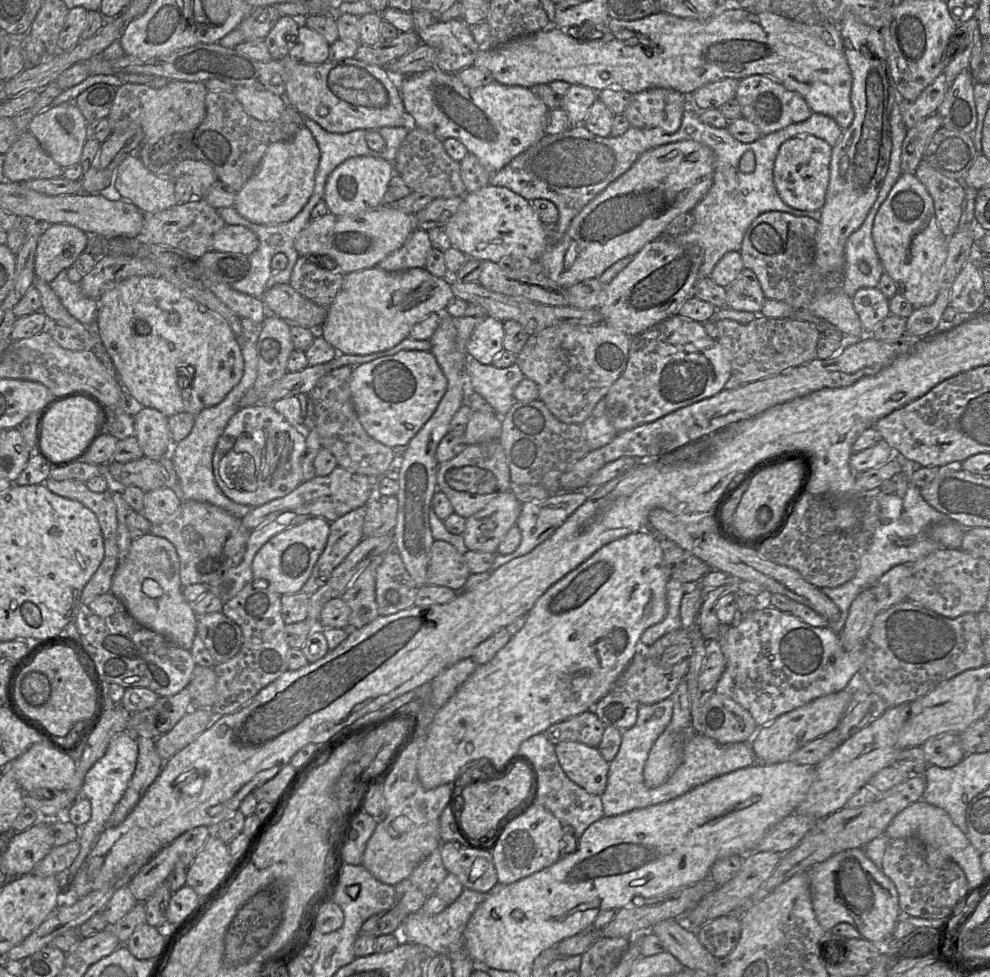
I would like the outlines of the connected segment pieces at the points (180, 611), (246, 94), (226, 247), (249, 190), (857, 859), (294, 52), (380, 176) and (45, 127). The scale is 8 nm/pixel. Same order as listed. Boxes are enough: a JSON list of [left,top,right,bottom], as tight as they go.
[[110,534,197,651],[234,86,288,122],[211,224,259,255],[233,126,319,225],[807,848,900,943],[288,26,330,65],[324,156,394,216],[28,101,90,169]]

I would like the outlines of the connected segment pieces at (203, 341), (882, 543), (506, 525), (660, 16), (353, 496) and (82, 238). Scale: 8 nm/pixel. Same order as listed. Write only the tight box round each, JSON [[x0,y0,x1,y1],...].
[[97,276,243,417],[820,484,953,634],[462,490,522,554],[472,5,854,131],[241,466,375,531],[35,224,87,283]]

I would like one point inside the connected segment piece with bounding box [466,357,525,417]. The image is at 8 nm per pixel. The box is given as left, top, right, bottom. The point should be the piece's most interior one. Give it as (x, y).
(495, 385)

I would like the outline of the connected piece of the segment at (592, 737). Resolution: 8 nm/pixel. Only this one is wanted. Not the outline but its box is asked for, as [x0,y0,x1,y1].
[545,711,605,747]

